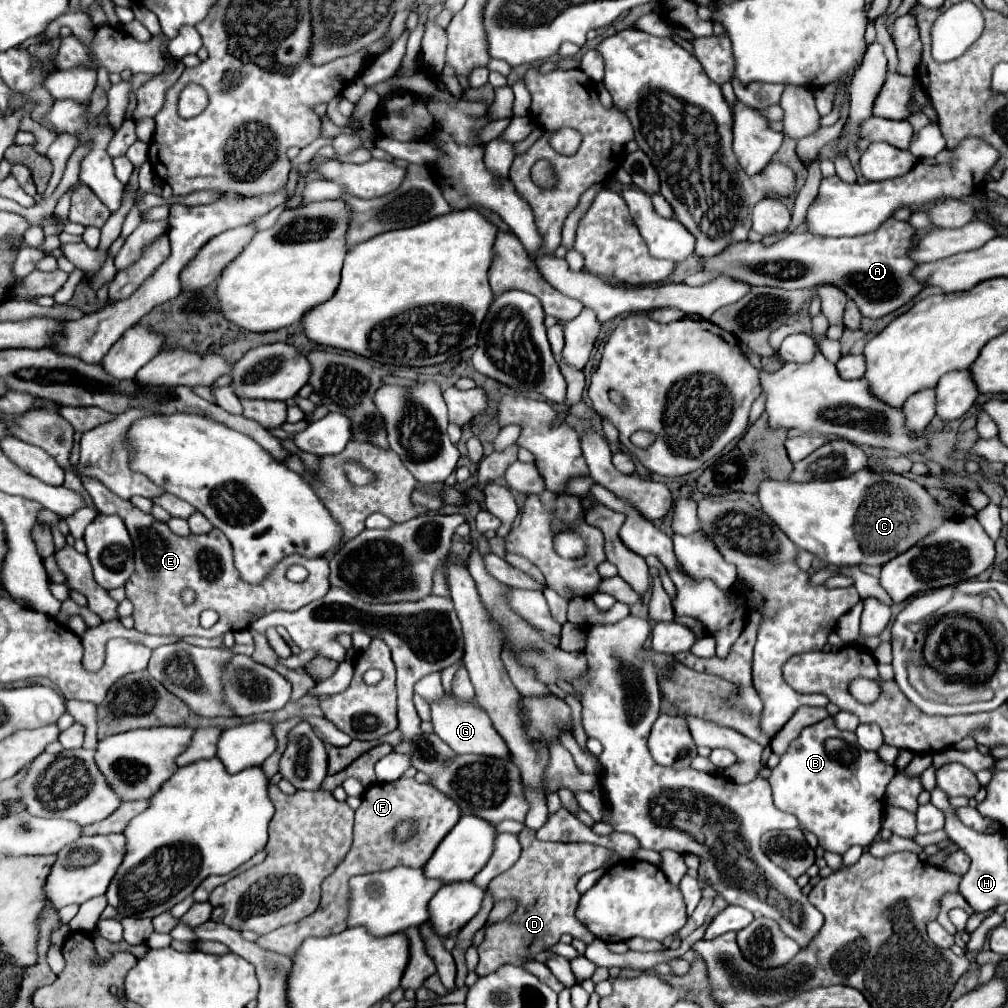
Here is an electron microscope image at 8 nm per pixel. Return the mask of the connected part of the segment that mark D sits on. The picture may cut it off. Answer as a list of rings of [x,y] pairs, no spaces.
[[[524,828],[518,834],[518,840],[522,846],[522,856],[518,858],[518,862],[488,884],[488,890],[494,894],[494,900],[514,898],[518,900],[518,908],[506,920],[486,930],[484,942],[480,944],[480,966],[476,968],[478,976],[490,974],[502,964],[520,966],[526,962],[528,956],[538,954],[546,946],[556,944],[563,934],[570,934],[587,945],[595,938],[574,918],[574,910],[578,906],[576,882],[586,872],[602,868],[610,856],[610,850],[580,842],[542,842],[530,828]]]

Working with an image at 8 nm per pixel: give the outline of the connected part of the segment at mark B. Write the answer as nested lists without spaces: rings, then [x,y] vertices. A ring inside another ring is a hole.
[[[828,716],[826,720],[806,726],[796,740],[790,742],[790,748],[780,756],[780,764],[772,770],[768,782],[772,786],[774,804],[790,812],[798,818],[800,830],[812,832],[820,846],[834,854],[844,854],[850,846],[868,846],[874,842],[876,834],[882,828],[882,810],[884,810],[884,790],[888,782],[894,778],[896,768],[888,766],[880,760],[876,752],[868,752],[864,748],[858,750],[856,734],[844,732],[836,726],[834,718]]]

